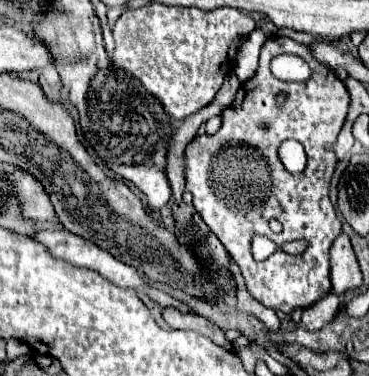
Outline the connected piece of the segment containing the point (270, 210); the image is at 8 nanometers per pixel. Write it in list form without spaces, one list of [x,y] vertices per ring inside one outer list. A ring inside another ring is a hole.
[[[270,37],[262,47],[258,73],[238,89],[232,105],[222,113],[222,127],[218,129],[218,133],[214,137],[198,135],[186,147],[186,165],[188,165],[186,191],[190,191],[194,195],[196,211],[200,213],[204,223],[212,229],[212,233],[222,241],[222,245],[228,249],[232,259],[240,265],[250,295],[254,299],[258,299],[262,305],[282,311],[286,315],[290,315],[294,309],[306,309],[330,293],[328,251],[330,251],[332,241],[342,233],[342,223],[336,219],[334,207],[328,199],[328,187],[330,187],[332,171],[338,161],[332,145],[336,143],[336,137],[338,137],[342,123],[346,119],[348,103],[350,103],[350,95],[348,95],[344,83],[338,79],[338,75],[330,67],[318,63],[310,55],[306,45],[286,39],[286,37]],[[280,53],[298,55],[310,65],[312,75],[310,75],[308,83],[286,83],[286,81],[278,81],[272,75],[270,61],[272,61],[272,57],[276,57]],[[278,93],[286,95],[284,105],[278,105]],[[284,139],[296,139],[304,145],[308,163],[302,173],[288,173],[284,169],[284,165],[280,163],[276,149]],[[270,219],[278,219],[282,223],[284,231],[272,233],[268,227]],[[256,233],[270,237],[276,245],[306,239],[308,249],[302,255],[288,255],[282,249],[278,249],[266,261],[254,261],[252,251],[250,251],[250,241],[252,241],[252,235],[256,235]]]

